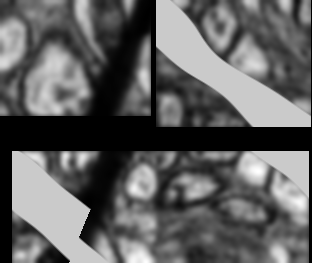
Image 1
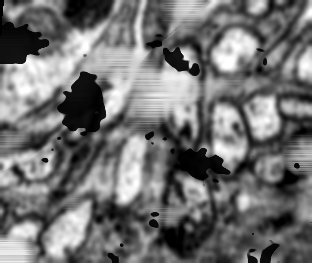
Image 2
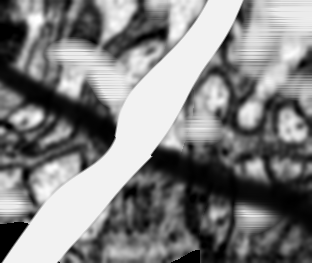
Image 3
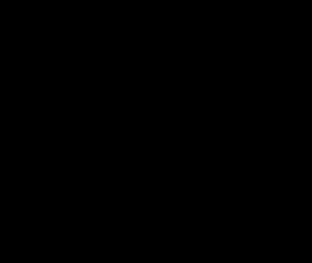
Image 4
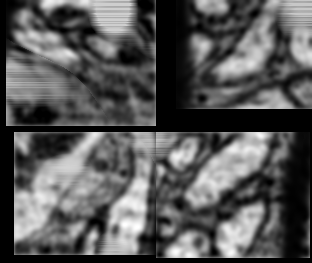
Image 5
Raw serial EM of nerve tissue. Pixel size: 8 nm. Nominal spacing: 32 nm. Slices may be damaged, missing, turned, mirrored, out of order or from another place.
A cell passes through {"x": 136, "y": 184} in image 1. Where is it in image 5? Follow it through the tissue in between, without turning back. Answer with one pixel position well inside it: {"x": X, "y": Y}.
{"x": 180, "y": 156}

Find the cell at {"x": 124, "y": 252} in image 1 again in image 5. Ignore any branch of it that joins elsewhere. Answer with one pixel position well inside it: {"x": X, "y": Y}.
{"x": 191, "y": 248}

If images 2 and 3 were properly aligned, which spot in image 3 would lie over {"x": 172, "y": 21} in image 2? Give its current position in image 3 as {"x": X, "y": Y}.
{"x": 106, "y": 34}

